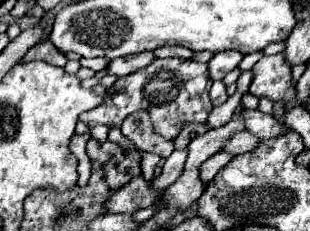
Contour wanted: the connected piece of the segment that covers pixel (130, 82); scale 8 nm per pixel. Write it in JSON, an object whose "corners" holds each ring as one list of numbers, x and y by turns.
{"corners":[[156,59,152,65,128,75,120,77,112,89,112,93,100,107,86,111,80,115,80,121,86,123,90,129,94,125,108,125,108,127,120,127,122,121,134,113,134,111,148,111,154,131,162,135,164,139,174,141,176,135,182,129,182,123,186,121,198,121,204,123,208,119,208,113,212,111,212,101,208,97,208,65,196,63,192,59]]}

